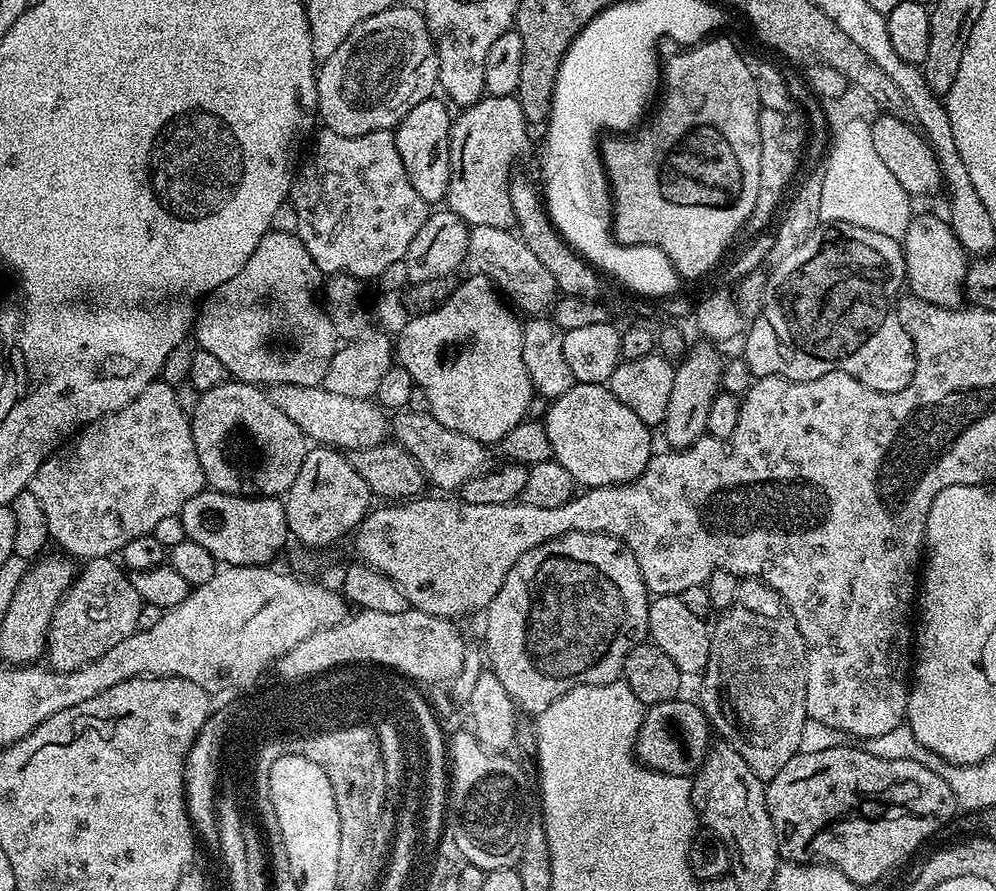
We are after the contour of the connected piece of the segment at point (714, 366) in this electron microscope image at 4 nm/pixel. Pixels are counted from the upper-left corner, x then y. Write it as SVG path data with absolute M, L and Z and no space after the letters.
M699 342L685 351L682 359L675 365L674 386L670 389L670 403L666 406L666 418L662 425L664 440L669 449L689 448L706 433L706 414L710 414L716 393L721 391L720 374L722 359L712 342Z

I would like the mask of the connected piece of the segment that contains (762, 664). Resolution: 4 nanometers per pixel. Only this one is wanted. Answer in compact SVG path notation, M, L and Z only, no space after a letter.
M744 578L740 580L740 585L736 591L736 597L731 606L723 613L724 616L711 629L711 646L710 658L707 660L707 666L704 675L701 677L703 690L698 697L698 702L704 711L704 715L709 720L711 729L721 735L720 738L735 750L738 754L745 758L746 764L755 771L755 776L765 782L772 780L778 771L795 756L798 752L802 728L807 720L807 712L805 710L805 642L802 634L798 630L798 626L794 622L794 614L790 614L790 610L786 606L786 602L776 591L759 578Z

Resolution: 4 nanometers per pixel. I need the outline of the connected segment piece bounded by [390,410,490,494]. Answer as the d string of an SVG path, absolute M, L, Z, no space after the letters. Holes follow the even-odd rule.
M400 410L391 417L390 432L395 443L400 444L418 462L424 472L425 481L436 488L441 488L441 493L452 494L455 490L463 489L467 480L480 476L489 471L488 452L489 445L478 442L466 434L458 434L458 430L450 430L442 426L432 413L412 413ZM396 435L396 436L395 436Z

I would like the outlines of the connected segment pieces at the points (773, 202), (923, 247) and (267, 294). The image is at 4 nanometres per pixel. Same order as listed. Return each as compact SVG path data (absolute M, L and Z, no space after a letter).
M761 107L759 116L759 178L758 197L750 218L744 224L743 233L748 236L761 235L772 220L788 183L796 176L796 167L801 166L806 149L806 128L792 116L787 116L780 108Z
M913 215L904 231L902 247L906 284L914 295L944 308L959 308L965 303L965 284L970 260L964 247L958 242L951 224L943 215Z
M269 230L262 242L258 242L254 254L246 258L246 266L242 266L242 270L238 270L238 274L234 274L230 282L217 288L199 305L194 316L194 339L199 347L215 354L222 361L222 366L226 366L231 379L241 380L243 384L319 385L330 366L330 358L338 347L338 330L333 326L322 299L325 284L320 267L316 265L314 258L310 258L310 250L306 250L299 236Z

